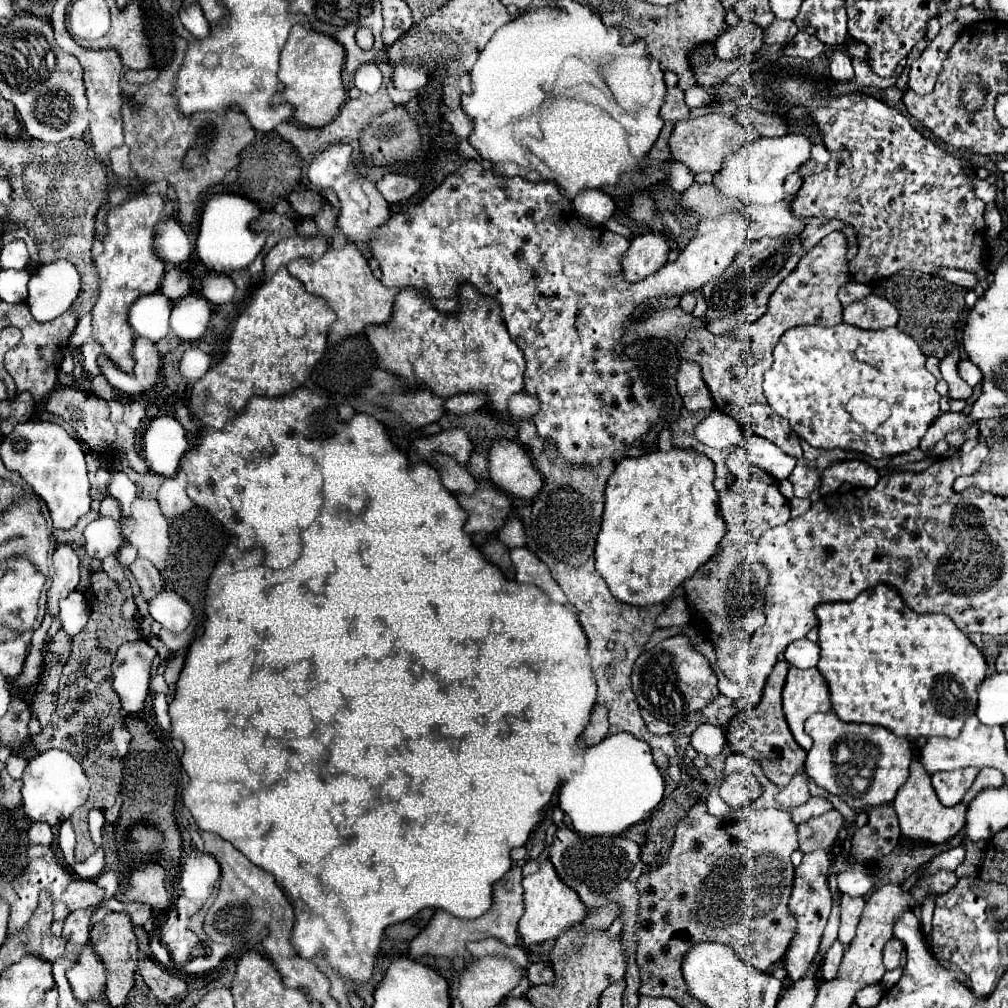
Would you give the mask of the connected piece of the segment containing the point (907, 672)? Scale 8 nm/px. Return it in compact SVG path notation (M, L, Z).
M875 586L873 590L867 590L865 594L857 596L853 602L829 602L829 604L821 604L817 608L817 628L819 628L819 648L821 648L821 658L817 668L821 670L821 674L827 678L829 682L829 692L831 692L831 702L833 702L833 712L843 720L843 722L857 722L857 724L879 724L885 726L889 730L893 730L893 734L897 736L905 736L909 740L915 738L931 738L931 736L943 736L943 738L957 738L965 720L975 714L977 708L977 684L987 676L987 662L983 658L983 654L973 646L973 642L967 638L965 632L957 630L957 626L953 626L951 618L945 614L917 614L913 610L909 610L901 596L889 586Z

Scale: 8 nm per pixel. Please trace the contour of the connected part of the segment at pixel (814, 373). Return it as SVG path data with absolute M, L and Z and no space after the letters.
M837 324L831 328L821 328L821 326L797 326L791 328L787 334L781 336L779 344L773 350L773 366L769 368L769 372L765 374L765 382L763 382L763 390L765 390L765 398L769 402L769 406L783 418L789 420L791 428L797 432L799 438L803 438L809 446L813 448L825 448L825 450L833 450L833 448L843 448L843 450L855 450L861 454L867 454L871 458L885 458L885 456L899 456L899 454L909 454L911 450L919 448L919 442L925 434L925 430L937 420L937 414L941 414L939 410L939 394L935 392L935 376L925 368L927 356L919 350L917 342L913 338L909 338L907 334L899 332L897 328L883 328L883 330L863 330L857 326L849 326L849 324Z

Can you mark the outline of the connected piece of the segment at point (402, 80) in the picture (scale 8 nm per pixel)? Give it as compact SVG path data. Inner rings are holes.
M397 64L393 74L393 86L399 90L421 90L427 86L427 74L423 66Z

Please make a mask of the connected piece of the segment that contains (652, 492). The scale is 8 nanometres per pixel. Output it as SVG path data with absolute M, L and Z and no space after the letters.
M679 448L639 458L627 456L617 464L605 488L605 512L595 544L595 568L617 600L631 606L665 602L683 580L691 578L717 552L727 528L717 508L719 498L713 488L713 470L715 466L707 456Z

